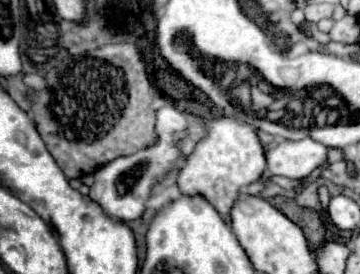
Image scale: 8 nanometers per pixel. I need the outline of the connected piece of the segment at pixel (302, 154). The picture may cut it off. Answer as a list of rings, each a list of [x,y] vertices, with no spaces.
[[[305,137],[301,141],[279,141],[275,149],[267,151],[267,171],[271,175],[283,175],[301,179],[311,175],[317,167],[329,167],[327,147]]]

